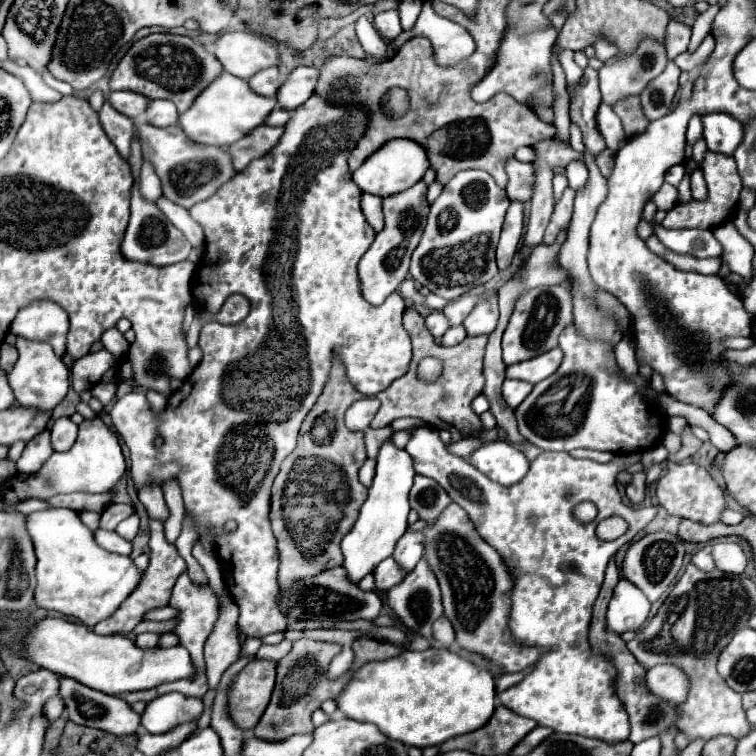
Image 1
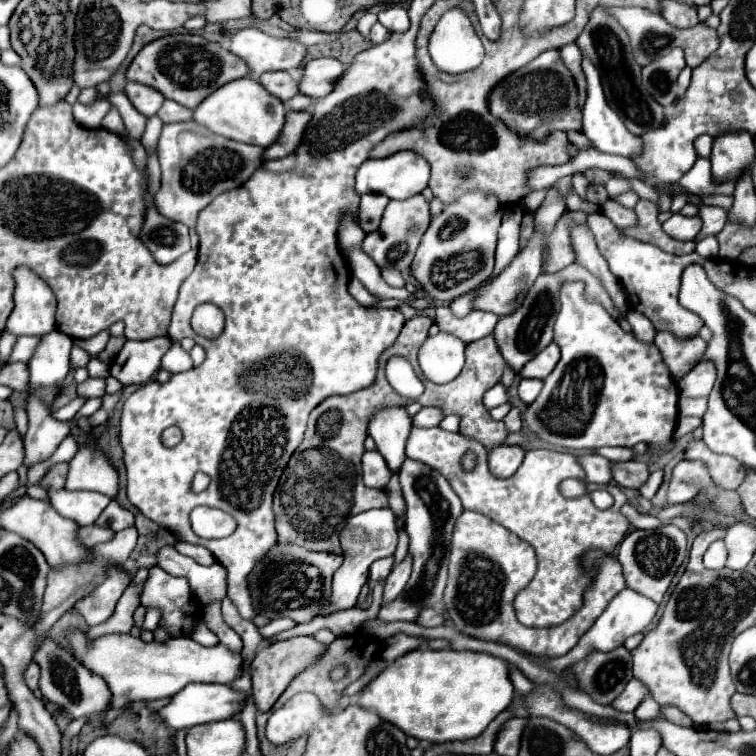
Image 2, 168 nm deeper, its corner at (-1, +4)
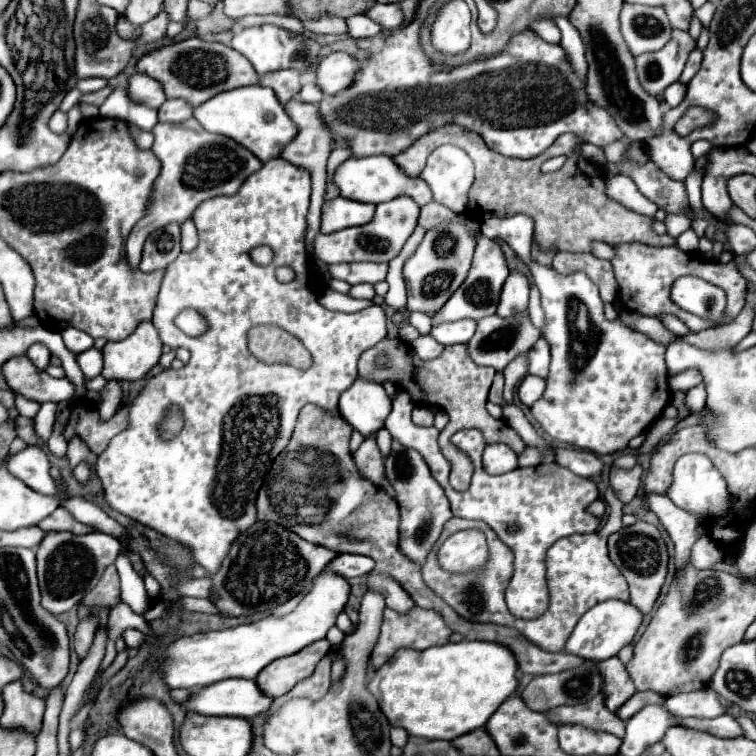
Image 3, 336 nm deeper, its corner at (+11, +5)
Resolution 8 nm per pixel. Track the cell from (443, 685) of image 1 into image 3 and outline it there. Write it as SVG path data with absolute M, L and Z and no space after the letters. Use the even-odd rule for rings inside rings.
M448 642L444 646L432 646L426 650L402 648L376 670L374 678L368 682L368 690L378 698L380 710L392 726L404 728L410 736L426 740L454 740L476 728L482 728L488 718L498 710L498 706L516 692L518 686L518 664L508 648L492 642Z

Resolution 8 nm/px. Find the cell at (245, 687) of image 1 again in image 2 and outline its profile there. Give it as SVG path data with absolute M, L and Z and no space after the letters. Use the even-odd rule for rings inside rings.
M292 637L288 641L278 641L268 647L262 647L252 661L252 697L254 697L256 709L260 713L270 711L270 707L276 703L276 699L282 695L282 691L288 687L288 683L302 669L306 669L312 661L316 661L324 653L324 649L326 647L312 637Z

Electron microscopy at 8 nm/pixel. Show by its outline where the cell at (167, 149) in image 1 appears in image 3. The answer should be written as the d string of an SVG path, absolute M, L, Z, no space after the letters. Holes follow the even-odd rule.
M196 120L182 124L164 124L154 126L154 146L152 152L162 164L160 176L154 182L154 192L148 204L148 214L132 228L126 240L126 260L132 270L140 264L140 252L144 240L156 228L170 222L184 222L192 216L196 206L202 200L214 196L232 196L238 192L242 182L262 168L262 162L244 146L236 144L232 138L206 132Z

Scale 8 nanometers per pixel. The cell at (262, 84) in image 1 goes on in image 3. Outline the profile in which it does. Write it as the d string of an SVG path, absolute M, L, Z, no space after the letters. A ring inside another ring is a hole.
M276 70L276 72L264 74L260 78L260 84L272 88L282 104L292 100L300 92L300 88L302 88L300 72L296 72L296 70Z

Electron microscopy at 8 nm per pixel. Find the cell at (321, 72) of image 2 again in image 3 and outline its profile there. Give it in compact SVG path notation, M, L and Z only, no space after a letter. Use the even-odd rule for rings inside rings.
M332 52L318 62L316 84L322 88L324 94L338 94L348 88L348 84L352 84L358 70L360 62L354 56L344 52Z

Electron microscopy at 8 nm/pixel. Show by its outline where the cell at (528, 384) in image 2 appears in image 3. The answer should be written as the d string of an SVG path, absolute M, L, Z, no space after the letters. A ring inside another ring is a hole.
M526 376L526 378L520 382L520 386L518 386L518 396L520 396L522 404L532 406L532 404L544 394L544 388L546 388L546 380L544 380L544 378Z

